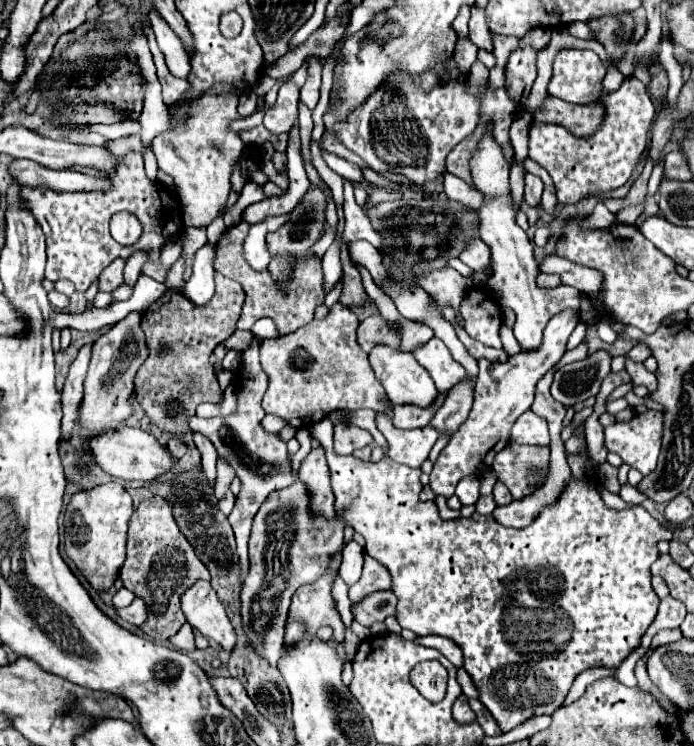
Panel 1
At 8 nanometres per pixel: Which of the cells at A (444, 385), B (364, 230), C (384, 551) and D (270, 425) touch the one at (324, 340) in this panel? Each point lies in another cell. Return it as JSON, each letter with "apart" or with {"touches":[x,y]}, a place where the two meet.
{"A":"apart","B":"apart","C":{"touches":[318,420]},"D":{"touches":[278,416]}}

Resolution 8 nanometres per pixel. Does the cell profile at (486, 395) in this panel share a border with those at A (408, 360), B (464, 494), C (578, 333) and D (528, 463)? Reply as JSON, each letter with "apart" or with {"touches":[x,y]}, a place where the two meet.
{"A":"apart","B":{"touches":[461,478]},"C":{"touches":[569,336]},"D":{"touches":[494,457]}}

